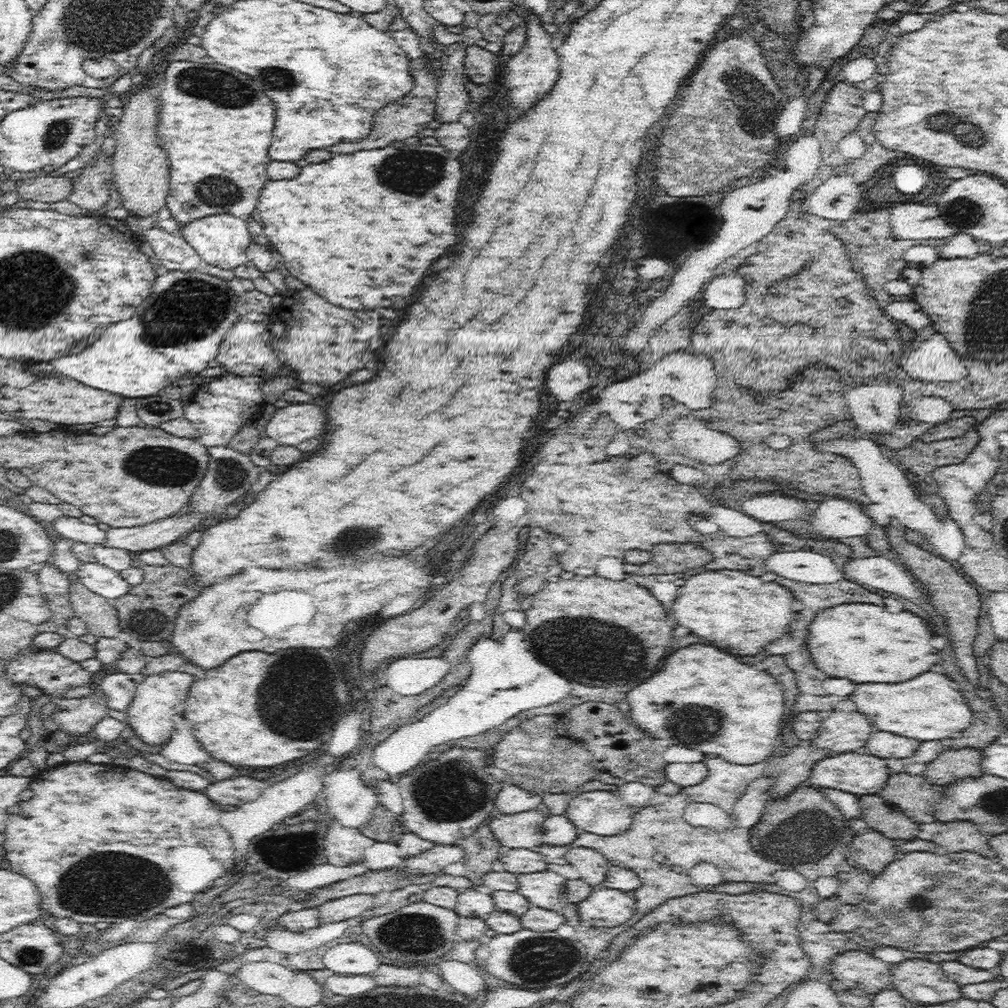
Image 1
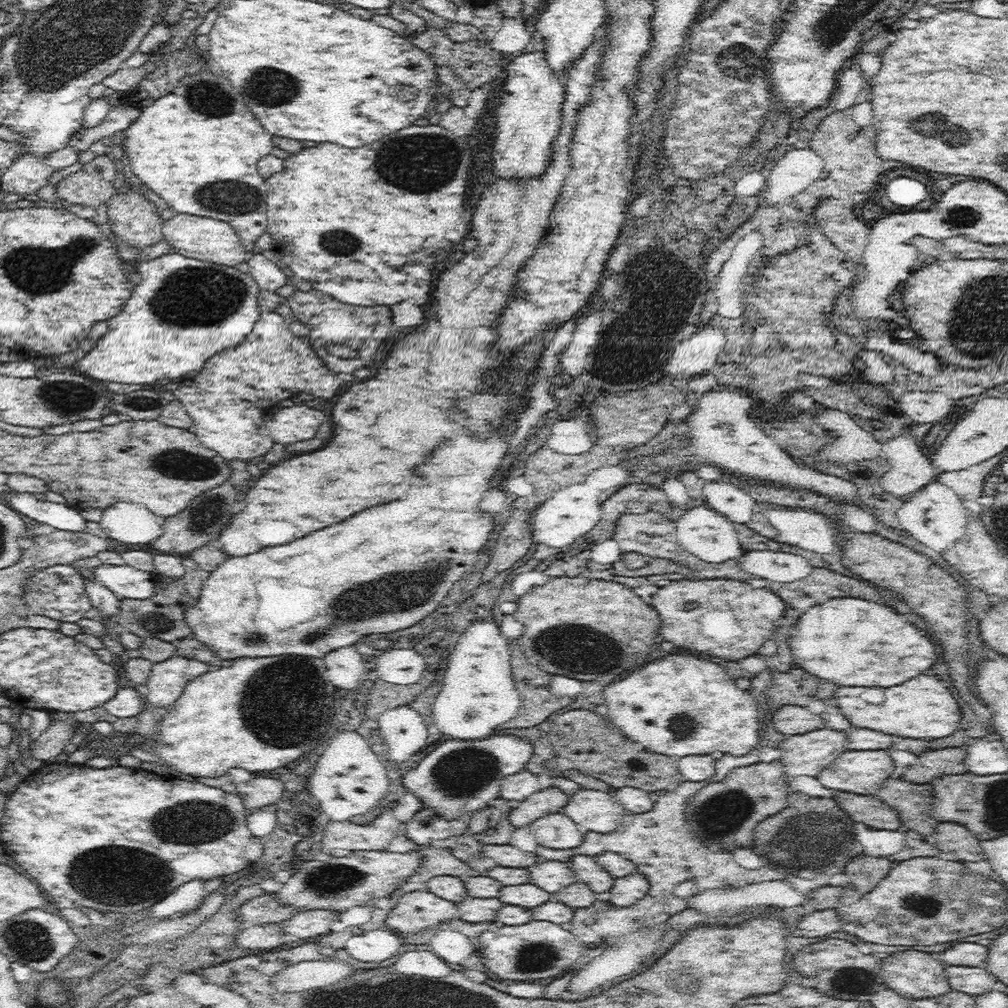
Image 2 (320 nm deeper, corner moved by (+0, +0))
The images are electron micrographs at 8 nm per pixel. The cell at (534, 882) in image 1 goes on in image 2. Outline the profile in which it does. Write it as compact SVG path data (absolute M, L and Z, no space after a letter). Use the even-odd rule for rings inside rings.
M556 860L538 862L527 868L530 880L541 891L556 894L572 883L576 883L574 870L570 863L562 863Z

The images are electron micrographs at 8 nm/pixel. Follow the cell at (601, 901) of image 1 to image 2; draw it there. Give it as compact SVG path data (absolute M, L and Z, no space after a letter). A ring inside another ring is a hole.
M644 873L627 874L613 880L608 902L616 908L629 908L648 894L649 884Z

